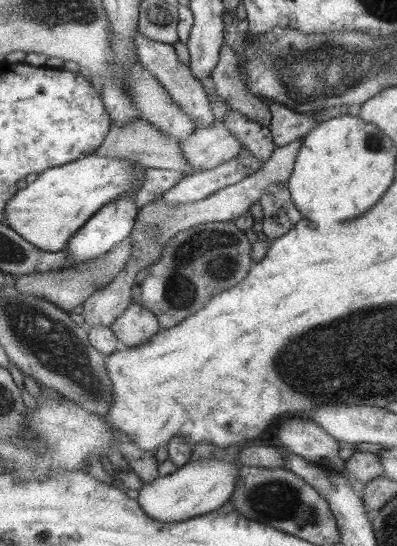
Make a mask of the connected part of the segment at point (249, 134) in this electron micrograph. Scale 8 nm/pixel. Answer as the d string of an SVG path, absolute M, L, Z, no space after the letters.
M229 109L222 123L238 137L239 143L260 159L260 164L264 165L270 159L276 146L269 127L247 119L235 109Z

